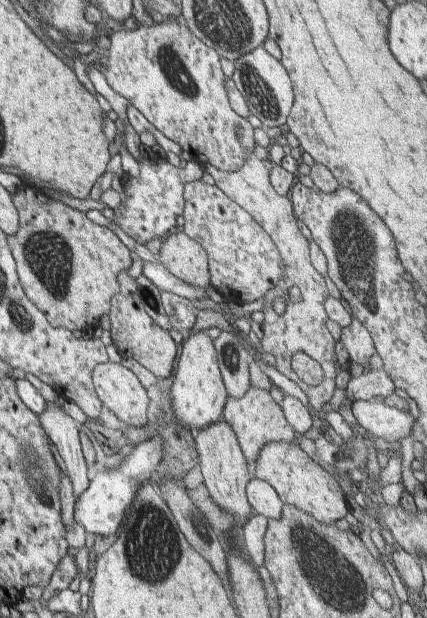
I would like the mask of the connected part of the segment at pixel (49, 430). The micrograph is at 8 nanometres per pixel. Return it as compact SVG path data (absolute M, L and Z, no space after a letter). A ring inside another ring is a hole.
M50 402L47 405L46 410L38 414L38 421L47 437L56 445L60 457L64 459L73 496L77 500L89 487L88 468L79 439L80 424L75 422L63 407Z

